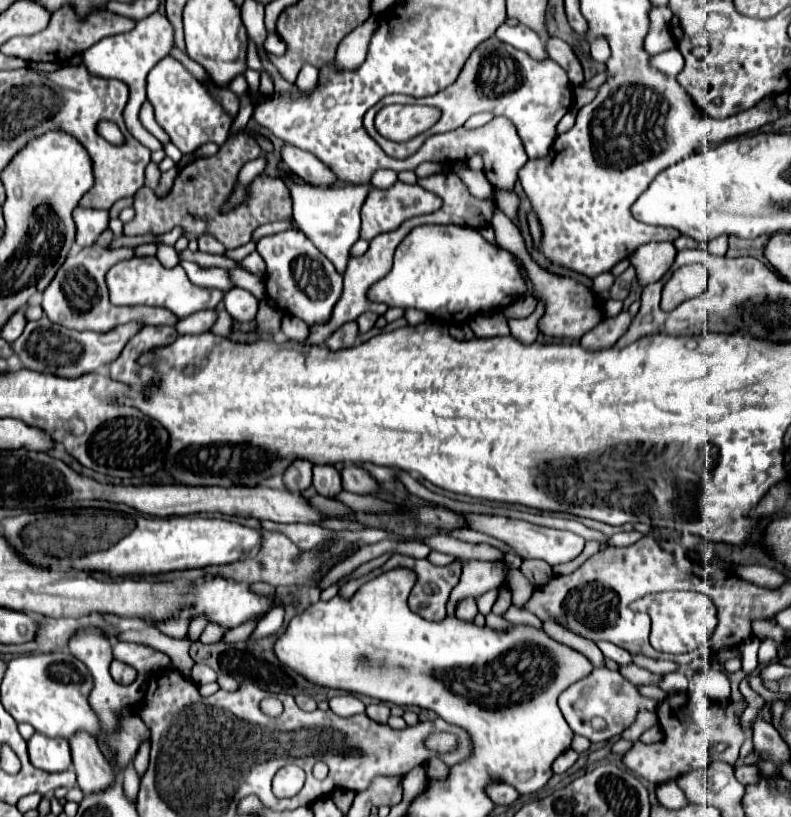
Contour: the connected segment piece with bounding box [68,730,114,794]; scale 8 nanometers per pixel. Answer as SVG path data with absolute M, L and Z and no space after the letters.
M78 730L74 736L70 736L68 742L72 750L72 764L78 776L78 786L84 794L90 794L90 790L98 790L98 786L106 786L106 782L114 778L102 754L98 754L98 746L92 734Z

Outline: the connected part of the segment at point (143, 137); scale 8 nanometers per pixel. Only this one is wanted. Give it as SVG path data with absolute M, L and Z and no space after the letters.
M154 12L154 14L138 20L134 30L118 34L114 38L104 38L102 42L94 44L90 50L86 50L86 52L80 54L82 64L86 66L86 70L90 70L92 76L116 78L116 80L122 80L130 88L132 98L128 100L128 110L124 110L126 128L128 128L128 132L134 138L138 138L152 152L154 150L162 150L162 144L148 130L144 130L144 126L138 122L138 110L146 102L146 76L148 76L148 72L156 66L156 62L160 62L162 58L166 58L174 48L176 48L174 26L170 24L170 20L164 14Z

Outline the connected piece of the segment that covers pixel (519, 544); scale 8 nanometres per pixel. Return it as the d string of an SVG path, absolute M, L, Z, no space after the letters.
M464 514L470 522L470 528L484 532L488 536L494 536L502 542L506 542L508 546L512 546L514 554L522 556L524 560L528 558L536 558L536 560L544 560L550 566L558 566L558 564L566 564L570 560L574 560L582 550L584 550L584 538L566 532L566 530L556 530L556 528L542 528L524 520L512 520L512 518L504 518L504 516L480 516L480 514Z

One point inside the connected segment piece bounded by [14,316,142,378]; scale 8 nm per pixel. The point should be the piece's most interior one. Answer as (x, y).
(46, 347)

